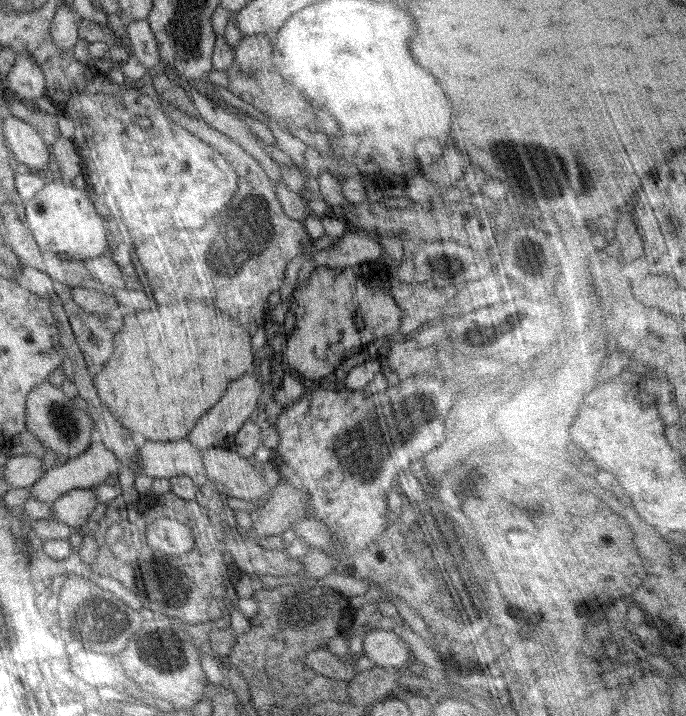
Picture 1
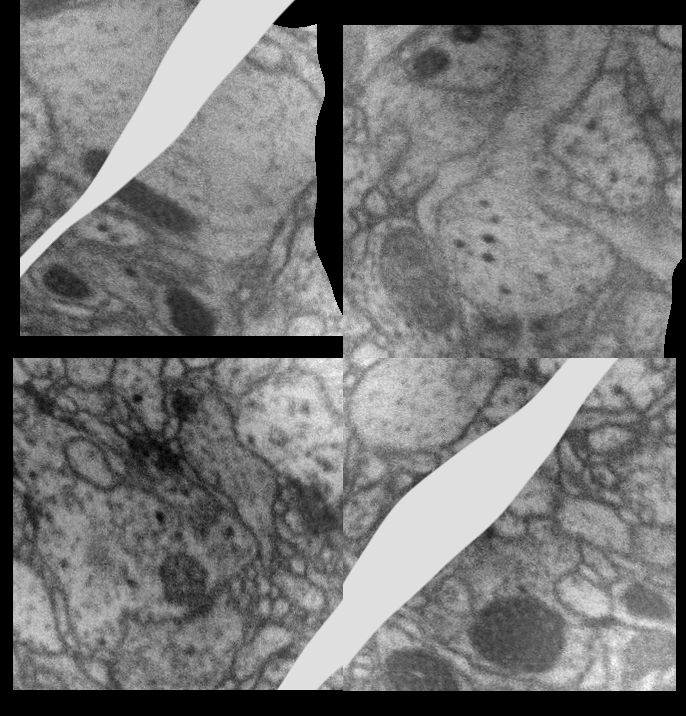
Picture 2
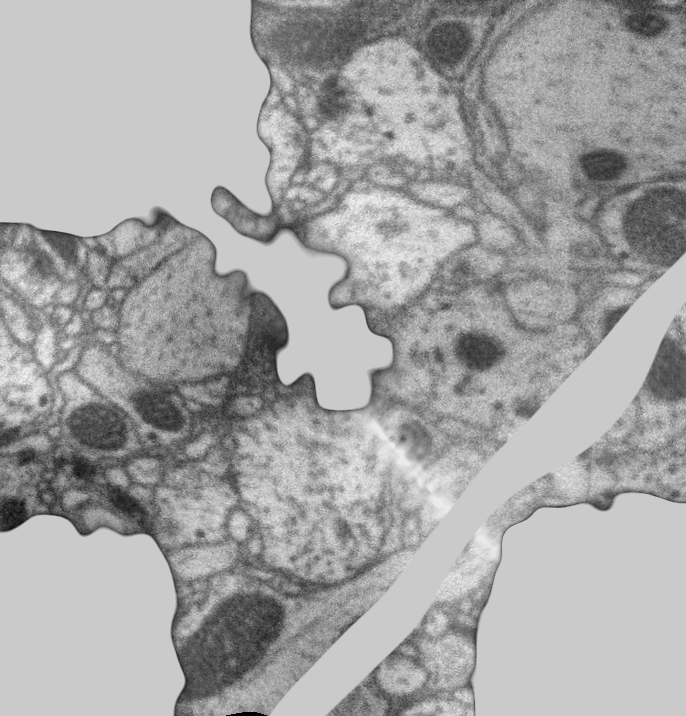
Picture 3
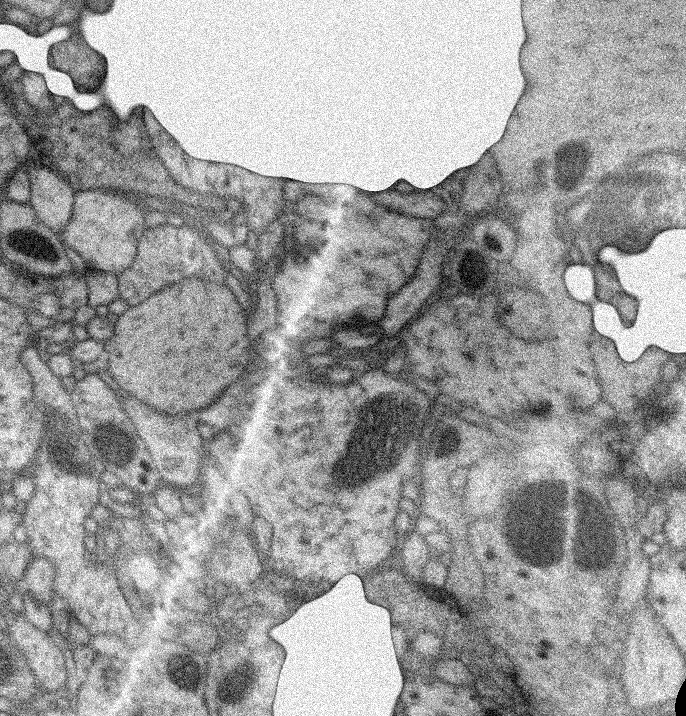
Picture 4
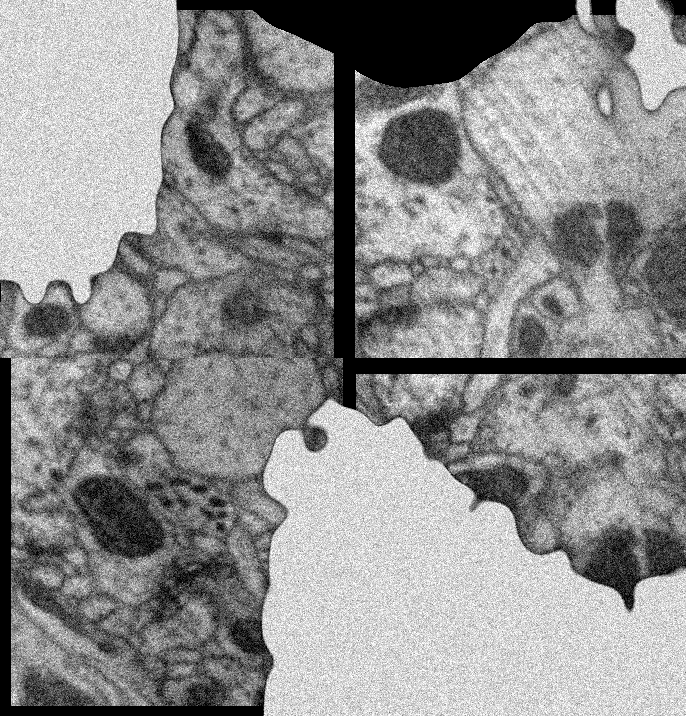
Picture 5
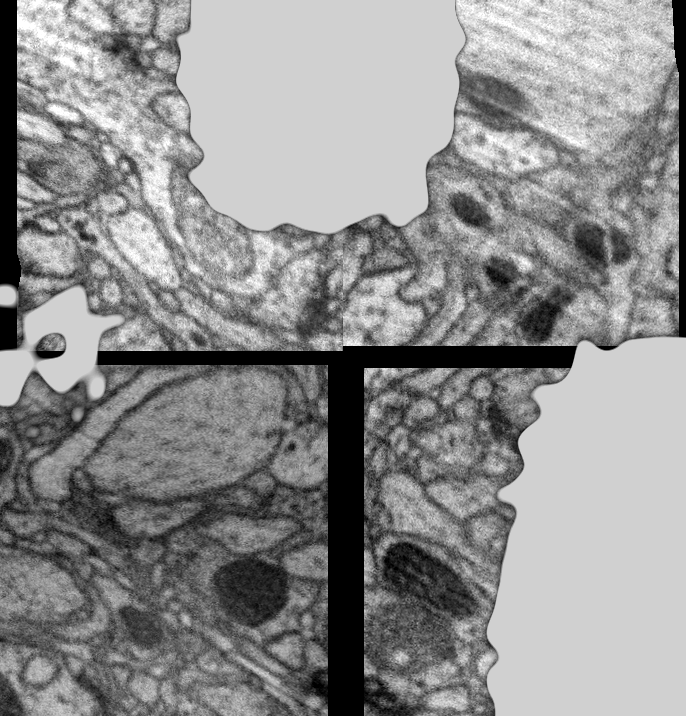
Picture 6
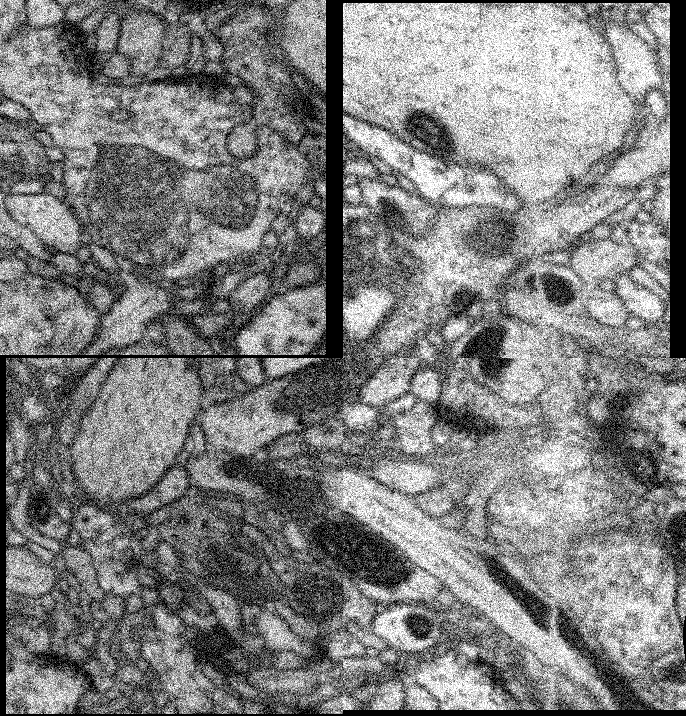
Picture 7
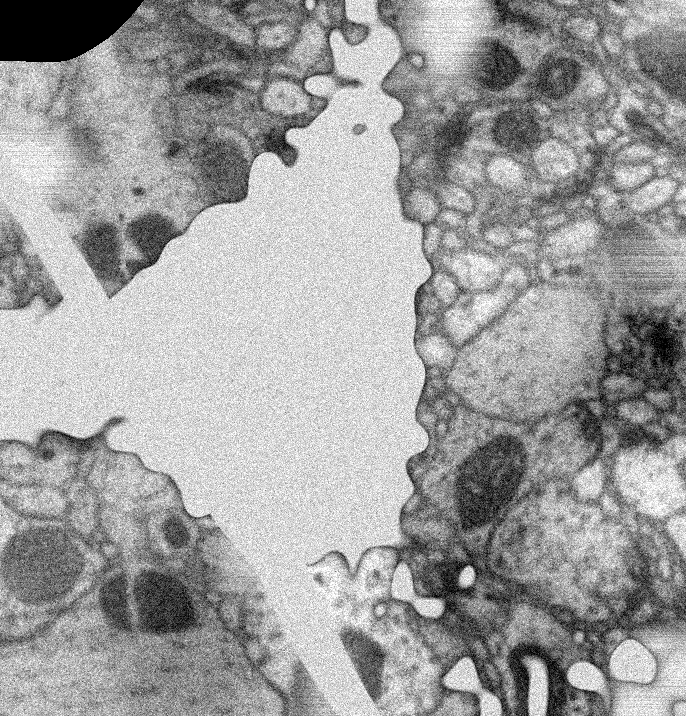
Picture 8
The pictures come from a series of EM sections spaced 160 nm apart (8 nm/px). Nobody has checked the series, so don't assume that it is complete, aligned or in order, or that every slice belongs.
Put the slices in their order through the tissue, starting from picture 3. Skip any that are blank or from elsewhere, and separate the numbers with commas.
3, 4, 5, 8, 1, 2, 6, 7

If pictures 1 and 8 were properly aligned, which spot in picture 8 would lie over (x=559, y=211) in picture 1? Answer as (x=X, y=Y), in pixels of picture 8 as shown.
(x=143, y=569)

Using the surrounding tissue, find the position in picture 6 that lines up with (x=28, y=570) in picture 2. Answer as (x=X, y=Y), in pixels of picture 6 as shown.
(x=142, y=212)

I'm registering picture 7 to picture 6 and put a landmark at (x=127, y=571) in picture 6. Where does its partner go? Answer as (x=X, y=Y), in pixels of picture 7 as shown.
(x=100, y=558)

